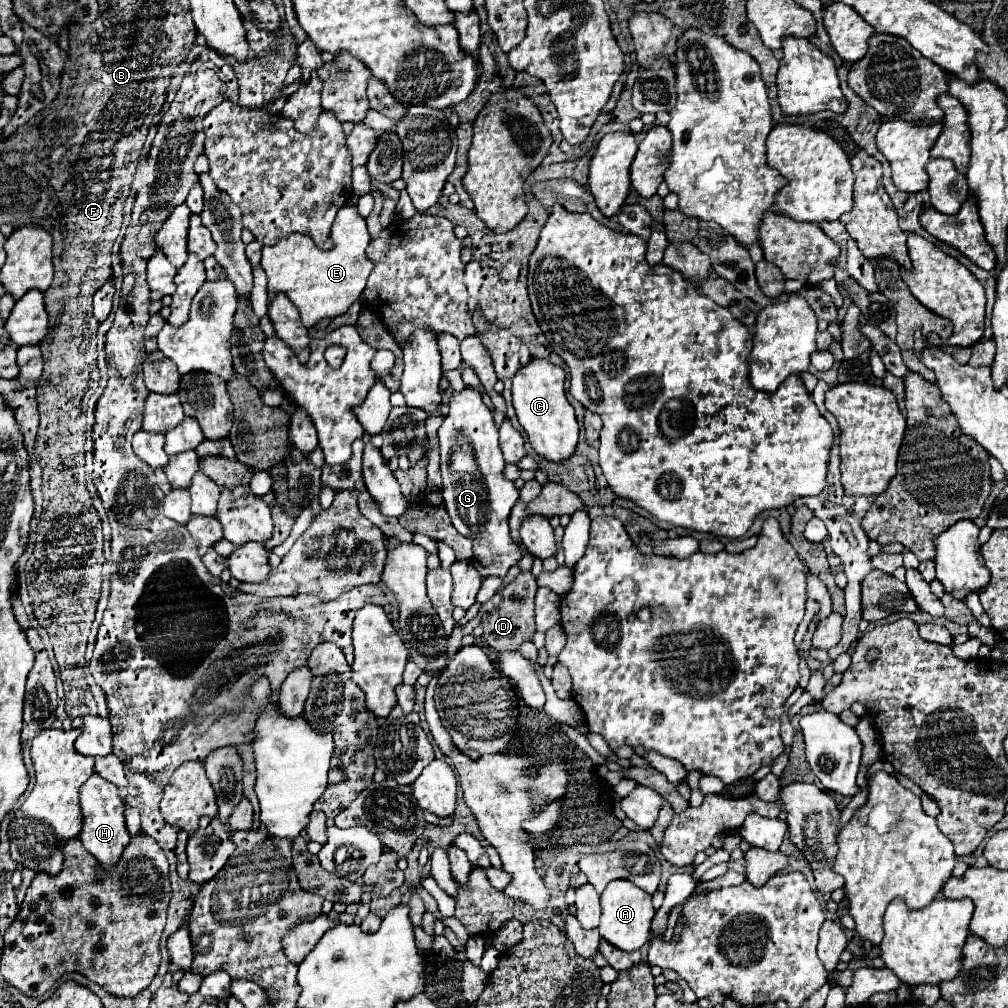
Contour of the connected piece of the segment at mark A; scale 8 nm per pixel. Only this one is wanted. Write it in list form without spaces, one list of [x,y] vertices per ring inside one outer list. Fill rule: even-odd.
[[[629,880],[609,882],[605,892],[601,894],[601,910],[603,910],[603,914],[601,914],[599,932],[615,948],[633,952],[633,950],[639,950],[649,940],[649,928],[651,928],[651,920],[655,916],[655,908],[651,904],[651,894],[643,892],[633,882],[629,882]]]

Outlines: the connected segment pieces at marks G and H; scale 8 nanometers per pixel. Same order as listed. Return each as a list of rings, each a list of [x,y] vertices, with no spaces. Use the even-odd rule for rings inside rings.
[[[465,386],[459,392],[451,392],[449,414],[443,418],[439,428],[441,444],[441,478],[443,478],[443,500],[445,508],[453,520],[453,526],[461,536],[475,538],[475,560],[473,566],[481,576],[501,576],[505,578],[507,570],[515,566],[521,558],[521,550],[511,542],[509,536],[509,512],[519,498],[519,490],[513,482],[503,478],[505,460],[499,448],[497,426],[493,422],[493,412],[483,404],[481,392],[473,386]],[[463,444],[473,446],[477,472],[453,472],[449,468],[451,454],[457,452]]]
[[[97,772],[81,786],[79,792],[79,806],[83,814],[83,830],[79,834],[79,840],[83,846],[99,860],[103,868],[113,868],[119,860],[123,848],[129,844],[129,832],[125,828],[123,818],[123,798],[117,792],[115,784],[109,784],[105,778],[101,778]]]

